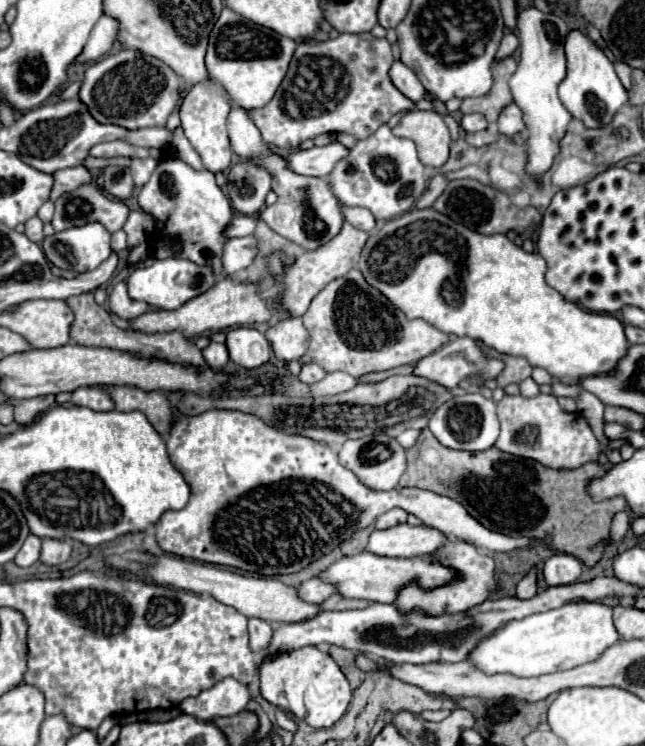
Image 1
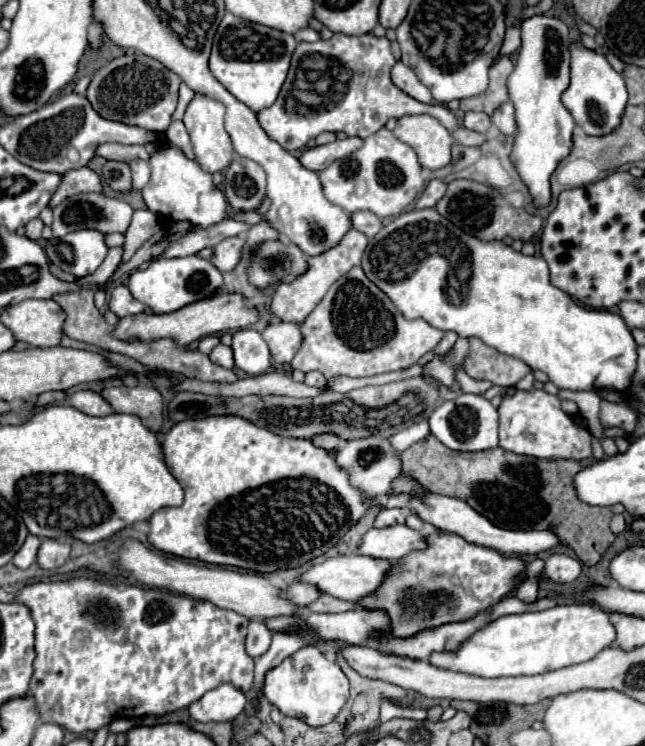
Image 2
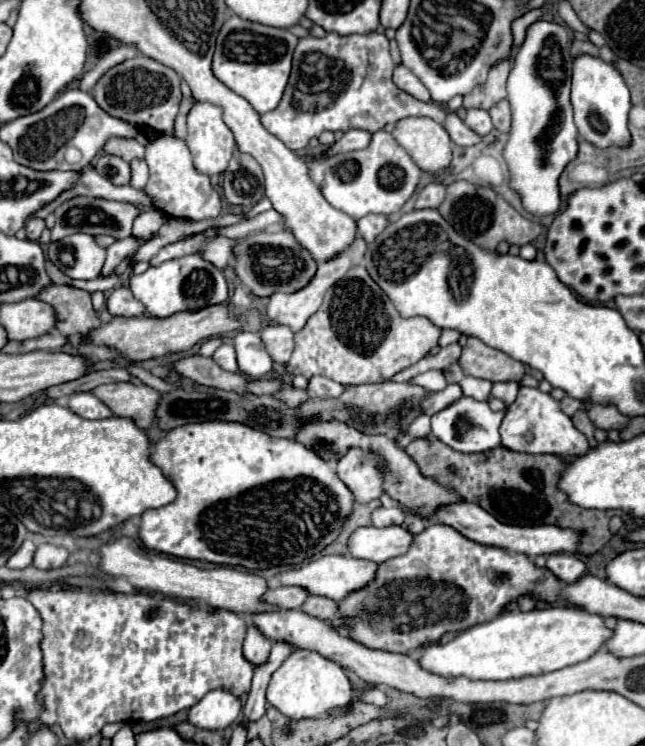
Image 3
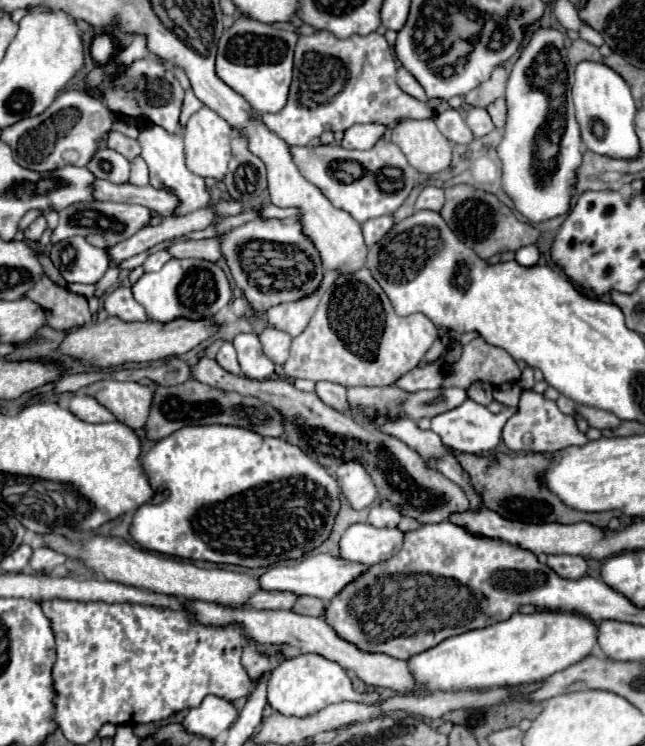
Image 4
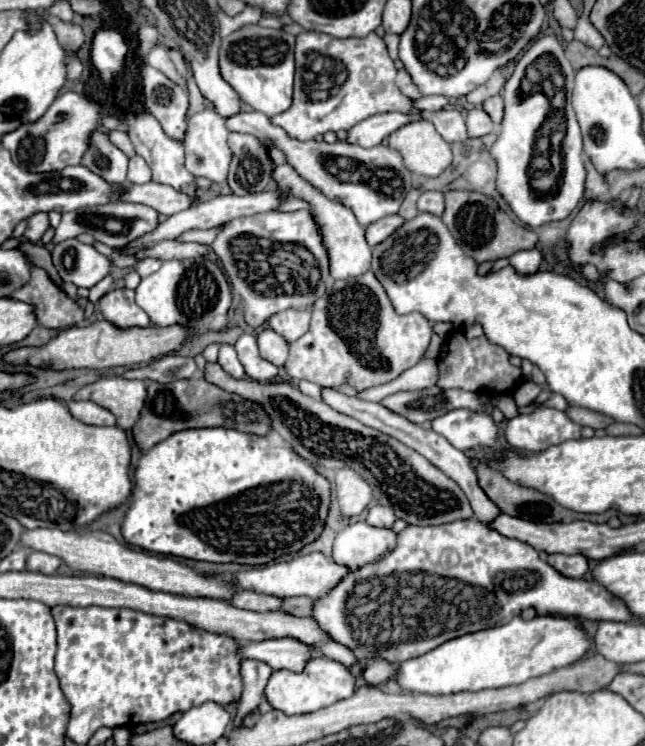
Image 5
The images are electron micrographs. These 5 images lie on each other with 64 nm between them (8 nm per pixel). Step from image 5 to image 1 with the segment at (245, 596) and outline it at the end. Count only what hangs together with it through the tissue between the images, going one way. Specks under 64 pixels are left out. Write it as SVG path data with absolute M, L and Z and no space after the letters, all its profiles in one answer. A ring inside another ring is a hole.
M306 580L304 584L300 584L298 588L300 598L308 600L308 602L316 602L322 604L324 600L328 600L332 594L336 594L336 588L332 588L332 584L324 584L324 580Z

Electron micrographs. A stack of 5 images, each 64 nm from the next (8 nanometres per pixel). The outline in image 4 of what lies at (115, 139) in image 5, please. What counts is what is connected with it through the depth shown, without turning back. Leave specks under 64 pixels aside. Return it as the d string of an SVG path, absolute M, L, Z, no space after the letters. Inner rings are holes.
M110 132L106 138L106 146L120 152L126 160L134 160L136 156L140 156L140 144L138 140L132 140L120 132Z

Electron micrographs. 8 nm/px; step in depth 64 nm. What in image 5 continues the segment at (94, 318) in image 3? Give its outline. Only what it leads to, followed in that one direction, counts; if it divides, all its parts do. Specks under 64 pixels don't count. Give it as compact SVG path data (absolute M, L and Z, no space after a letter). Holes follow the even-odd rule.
M32 266L30 282L22 286L14 298L32 304L36 308L38 322L46 328L64 330L70 326L80 326L86 320L84 308L66 296L66 292L58 288L38 266Z

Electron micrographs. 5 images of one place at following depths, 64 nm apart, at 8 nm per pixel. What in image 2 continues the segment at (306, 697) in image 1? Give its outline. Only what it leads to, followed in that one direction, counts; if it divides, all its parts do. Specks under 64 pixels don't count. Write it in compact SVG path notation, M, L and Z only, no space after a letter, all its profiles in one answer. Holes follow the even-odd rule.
M304 646L288 656L288 660L266 672L262 692L284 716L300 718L306 724L318 728L330 724L346 704L348 678L344 676L340 666L328 660L316 646Z

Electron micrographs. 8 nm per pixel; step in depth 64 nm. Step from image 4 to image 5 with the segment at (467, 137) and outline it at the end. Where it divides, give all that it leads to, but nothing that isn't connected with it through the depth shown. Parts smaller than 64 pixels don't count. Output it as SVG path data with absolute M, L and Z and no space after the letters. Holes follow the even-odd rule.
M438 110L432 114L430 118L436 126L436 130L440 132L440 136L446 142L466 142L468 136L468 128L464 122L464 116L458 110Z

